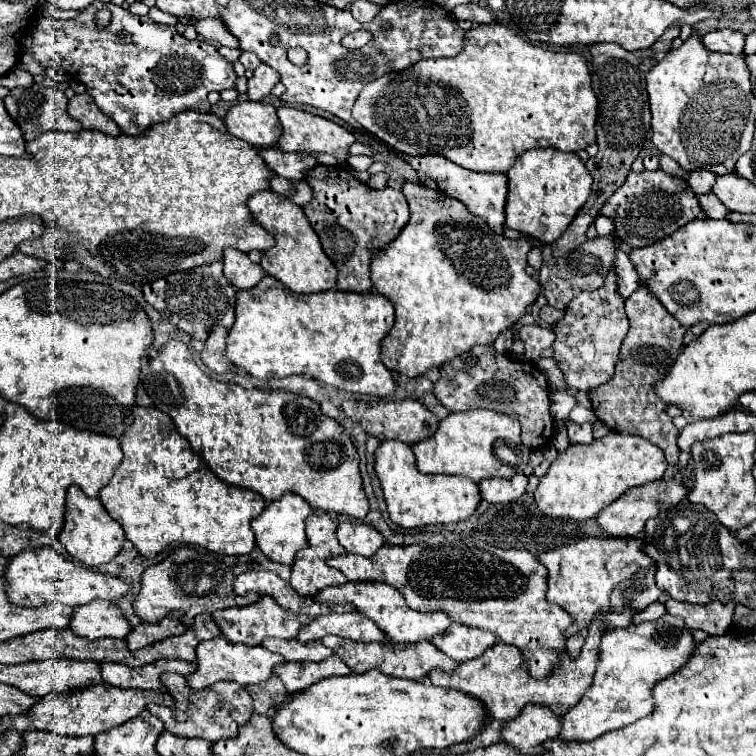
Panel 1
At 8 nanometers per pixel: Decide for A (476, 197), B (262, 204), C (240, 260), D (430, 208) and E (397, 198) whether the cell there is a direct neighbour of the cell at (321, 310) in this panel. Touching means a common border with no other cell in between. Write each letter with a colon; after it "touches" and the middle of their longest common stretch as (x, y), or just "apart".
A: apart
B: touches (293, 290)
C: touches (253, 286)
D: touches (388, 331)
E: touches (353, 291)

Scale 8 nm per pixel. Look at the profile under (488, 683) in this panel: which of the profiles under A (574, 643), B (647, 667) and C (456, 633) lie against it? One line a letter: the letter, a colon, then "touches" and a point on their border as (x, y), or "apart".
A: touches (578, 653)
B: touches (595, 664)
C: touches (479, 654)

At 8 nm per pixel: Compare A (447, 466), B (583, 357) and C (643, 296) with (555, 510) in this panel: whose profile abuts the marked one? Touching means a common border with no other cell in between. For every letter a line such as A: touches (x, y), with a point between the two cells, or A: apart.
A: apart
B: apart
C: touches (648, 440)

